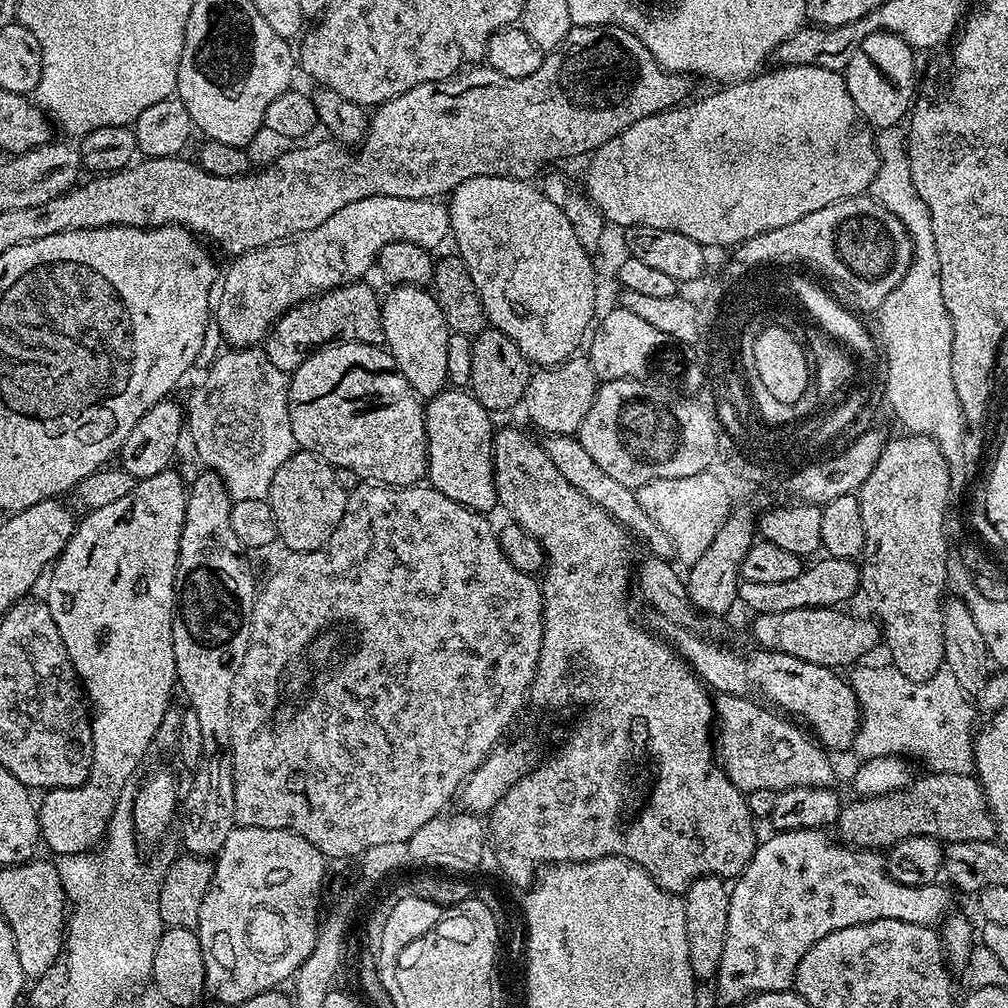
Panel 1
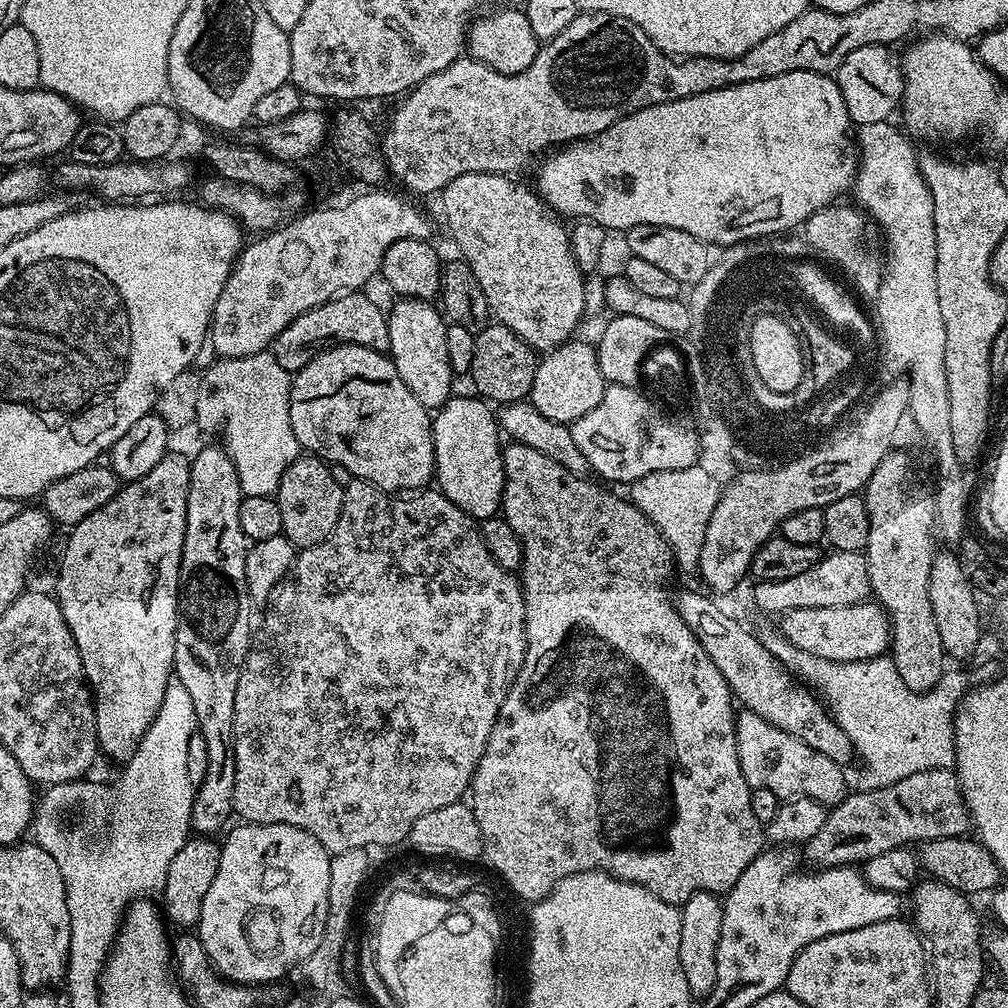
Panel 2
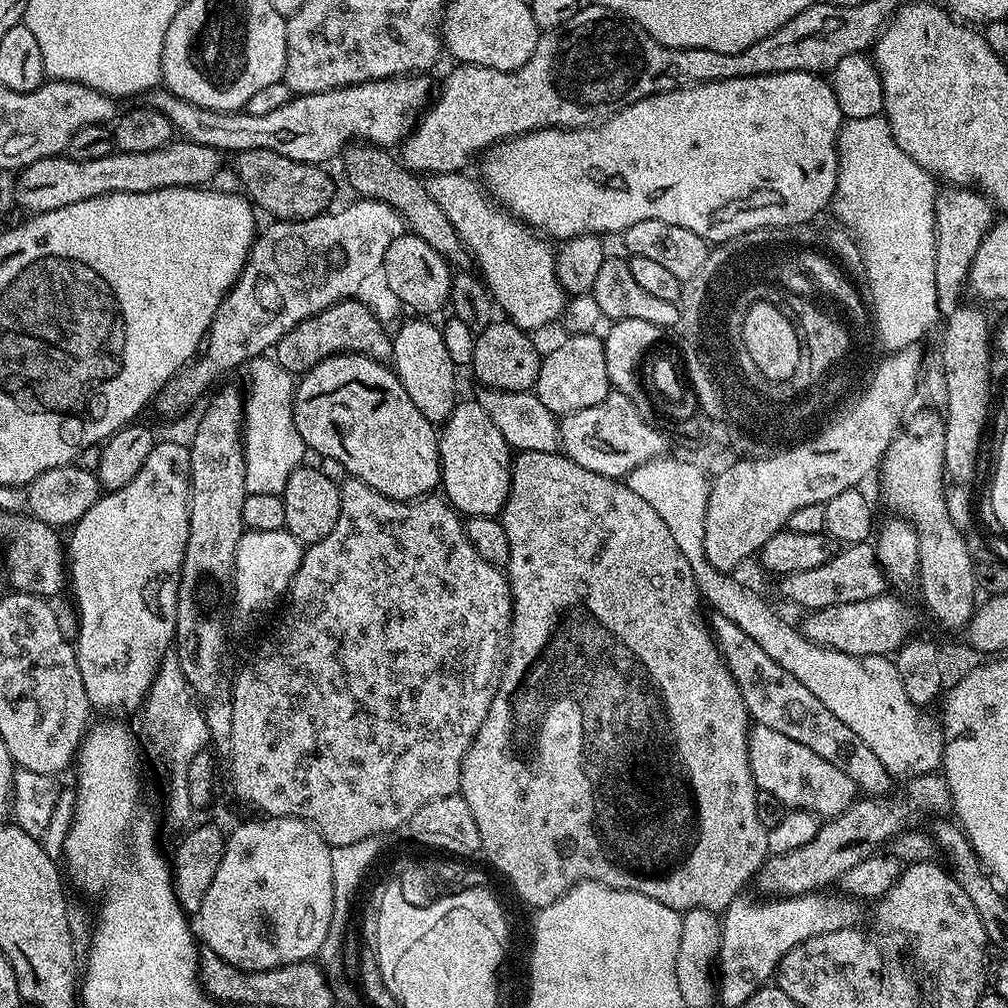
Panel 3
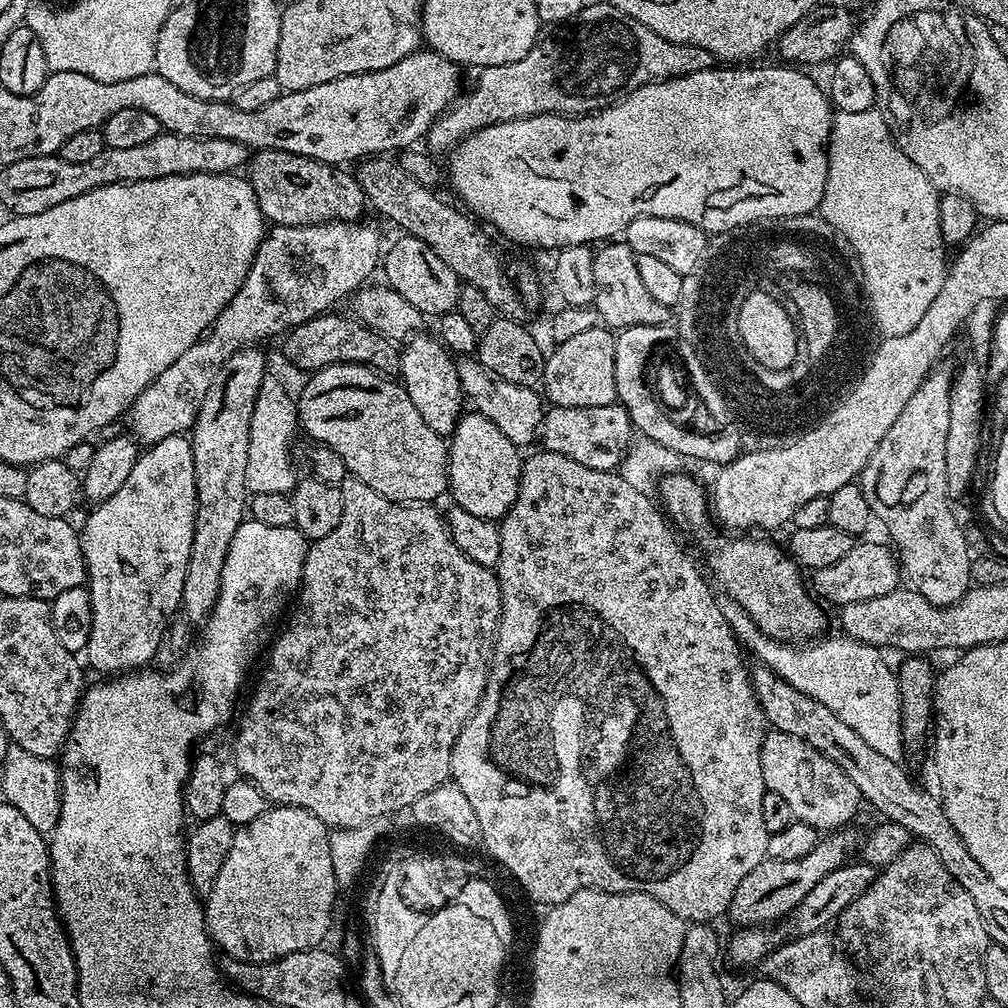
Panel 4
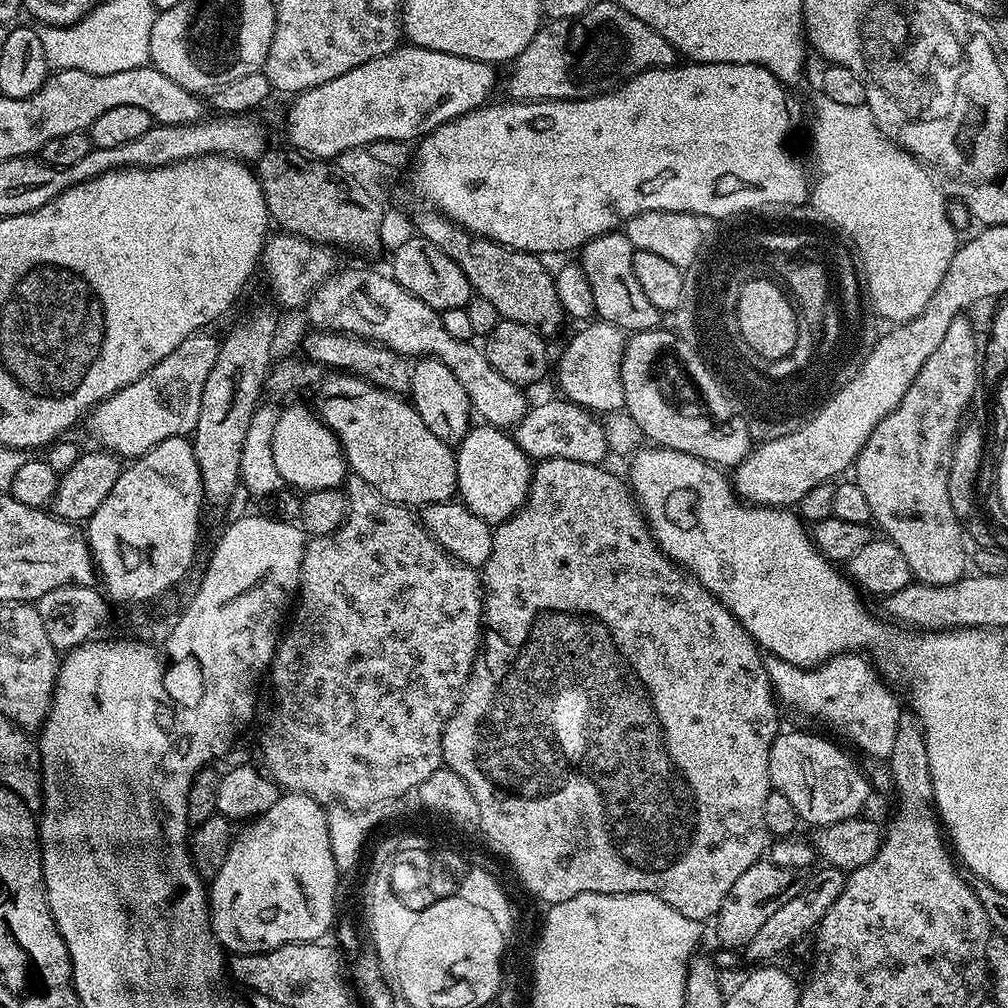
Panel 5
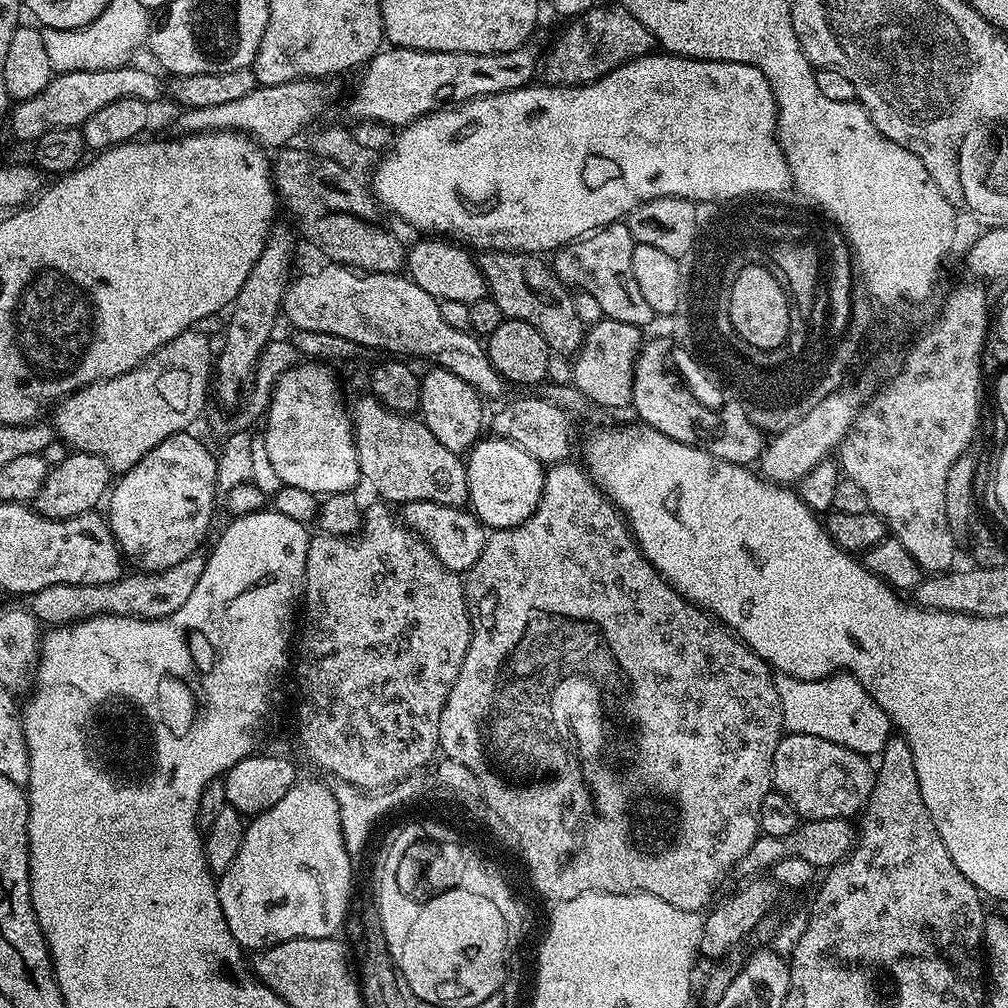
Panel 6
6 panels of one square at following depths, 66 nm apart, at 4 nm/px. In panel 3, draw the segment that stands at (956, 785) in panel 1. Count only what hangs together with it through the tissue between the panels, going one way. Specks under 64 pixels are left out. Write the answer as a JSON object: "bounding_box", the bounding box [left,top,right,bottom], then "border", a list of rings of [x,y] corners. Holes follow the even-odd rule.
{"bounding_box":[754,772,952,897],"border":[[[936,772],[916,774],[907,781],[900,796],[889,794],[879,798],[857,798],[841,816],[825,819],[818,834],[792,852],[769,855],[754,877],[761,897],[805,896],[807,892],[827,889],[827,884],[840,882],[854,866],[879,853],[899,832],[912,830],[923,816],[932,811],[944,814],[951,809],[952,795],[943,775]]]}

